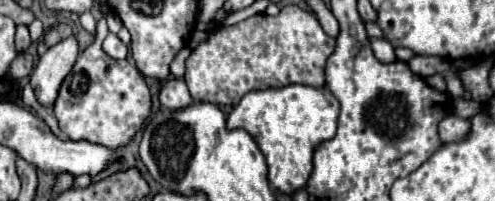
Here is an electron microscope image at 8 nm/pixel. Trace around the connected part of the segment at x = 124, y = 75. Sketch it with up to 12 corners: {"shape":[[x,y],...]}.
{"shape":[[95,42],[65,76],[53,112],[69,140],[117,150],[153,102],[127,60]]}

